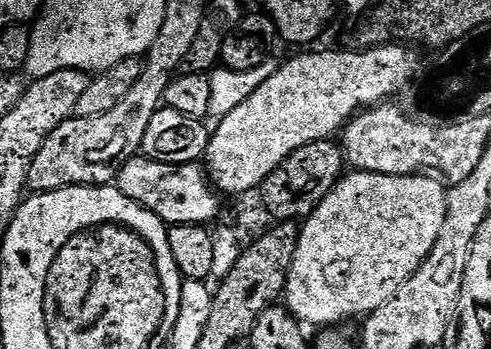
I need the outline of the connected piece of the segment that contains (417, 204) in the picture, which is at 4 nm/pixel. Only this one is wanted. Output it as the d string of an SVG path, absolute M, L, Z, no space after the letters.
M425 172L407 176L346 173L323 204L319 204L300 227L283 295L289 313L306 327L333 328L345 324L348 318L361 320L383 308L383 304L387 304L387 300L391 300L391 296L415 276L431 248L435 248L439 232L443 232L447 220L448 203L446 183Z

